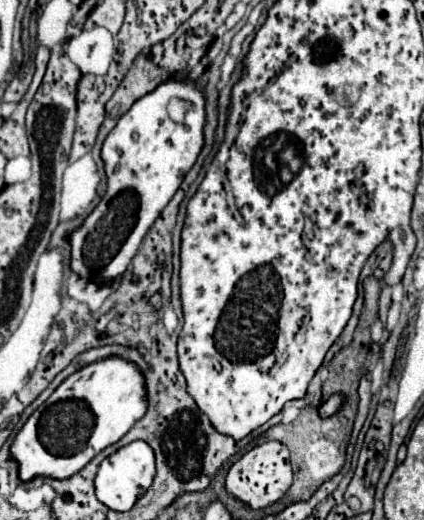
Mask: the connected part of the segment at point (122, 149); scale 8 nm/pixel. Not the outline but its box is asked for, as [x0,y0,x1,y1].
[70,79,204,285]

